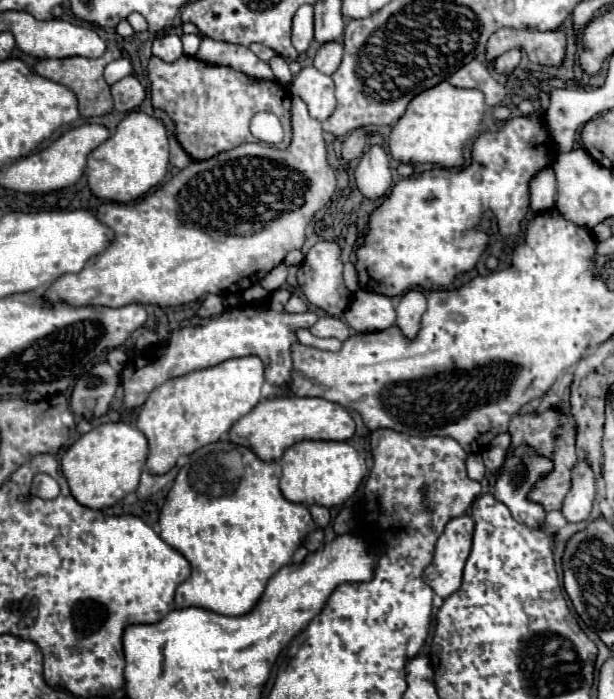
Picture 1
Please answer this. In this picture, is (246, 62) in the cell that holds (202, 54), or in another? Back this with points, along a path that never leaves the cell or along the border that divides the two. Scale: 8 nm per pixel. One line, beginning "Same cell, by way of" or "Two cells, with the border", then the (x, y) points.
Same cell, by way of (225, 58)

